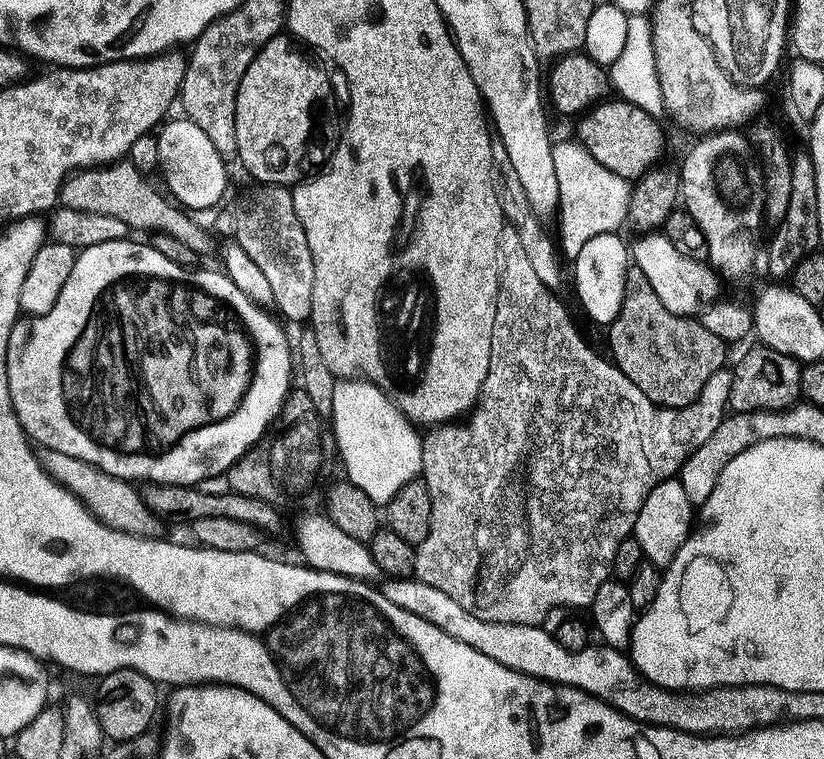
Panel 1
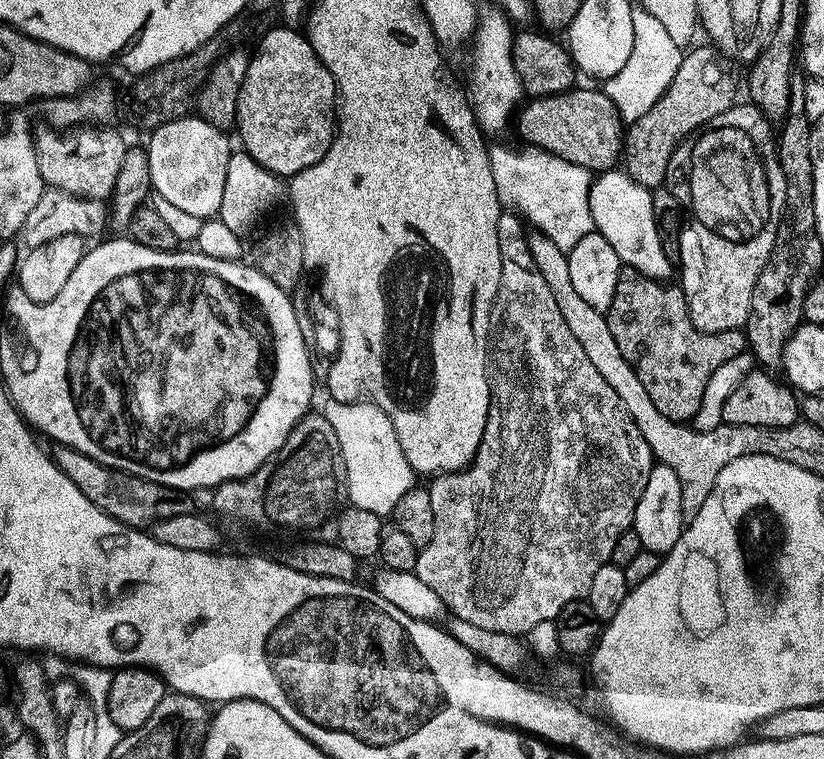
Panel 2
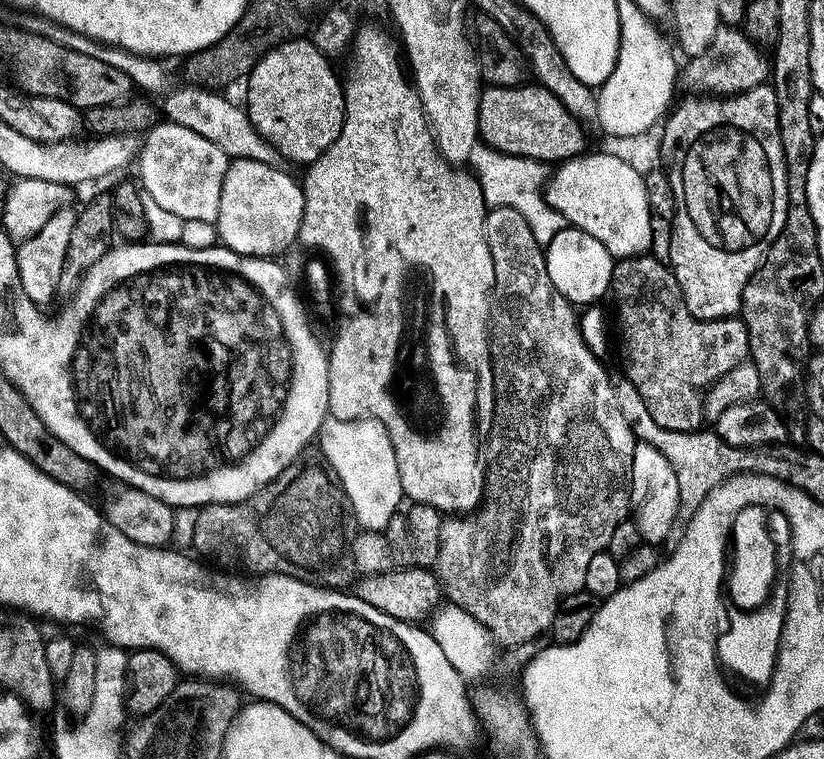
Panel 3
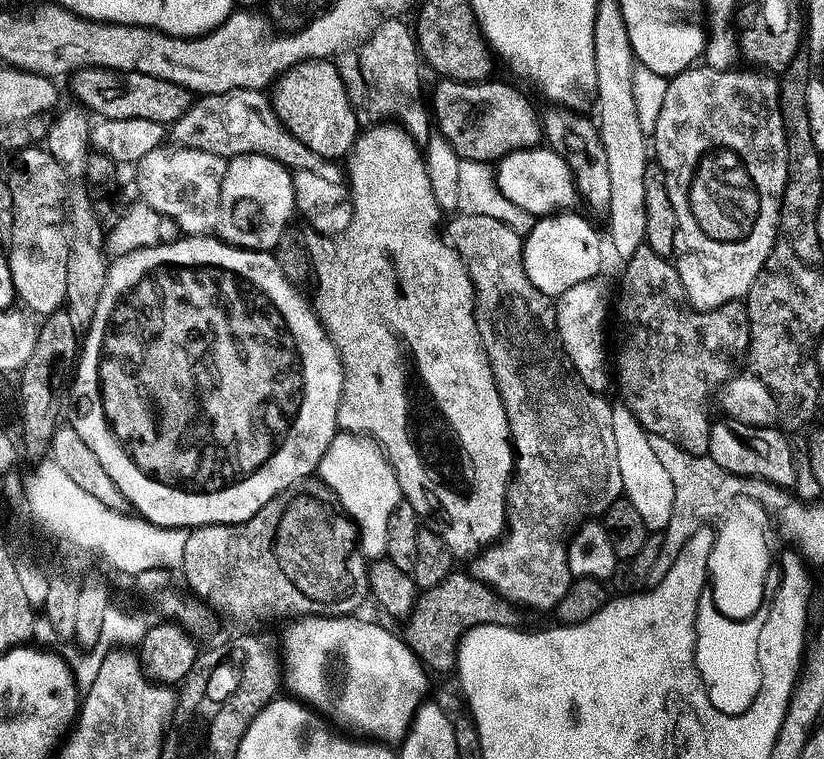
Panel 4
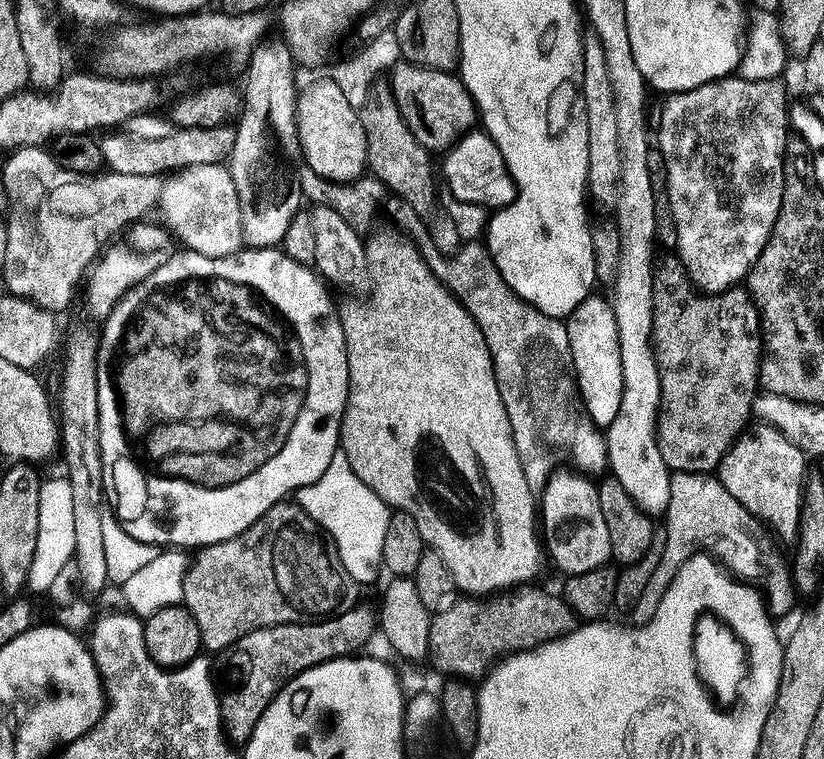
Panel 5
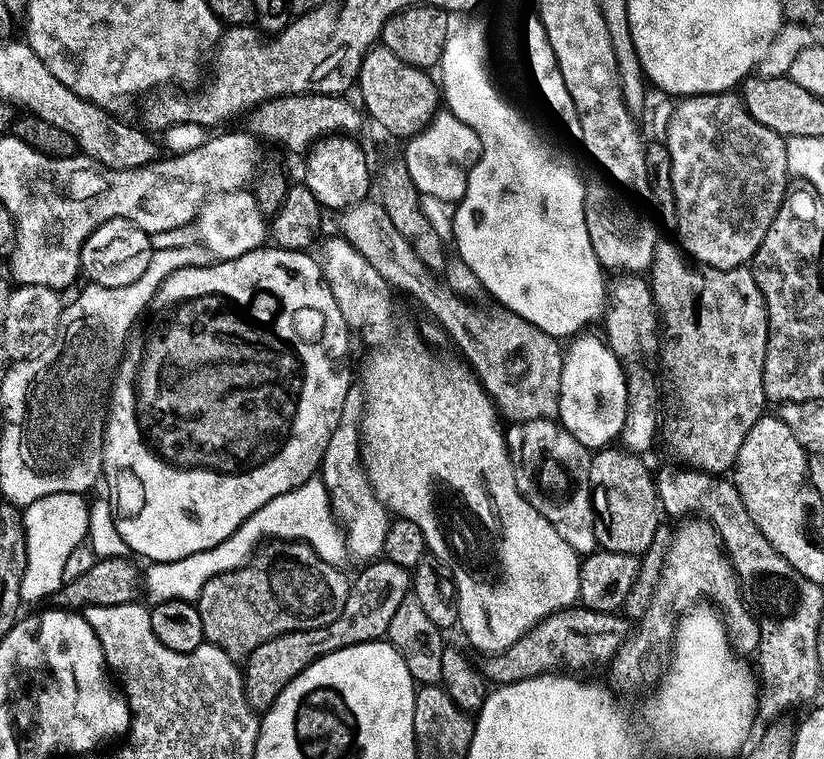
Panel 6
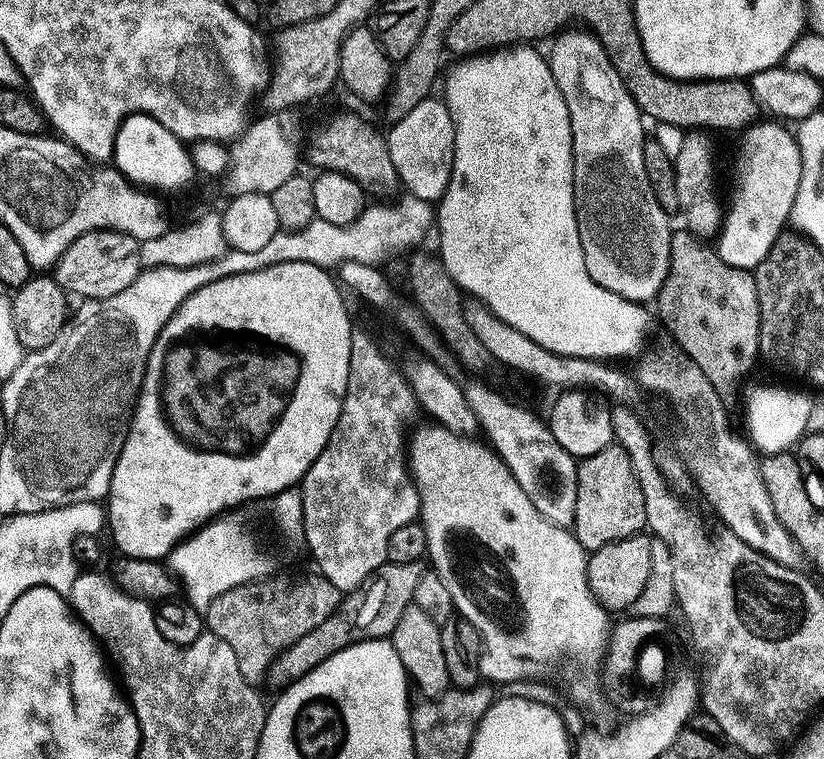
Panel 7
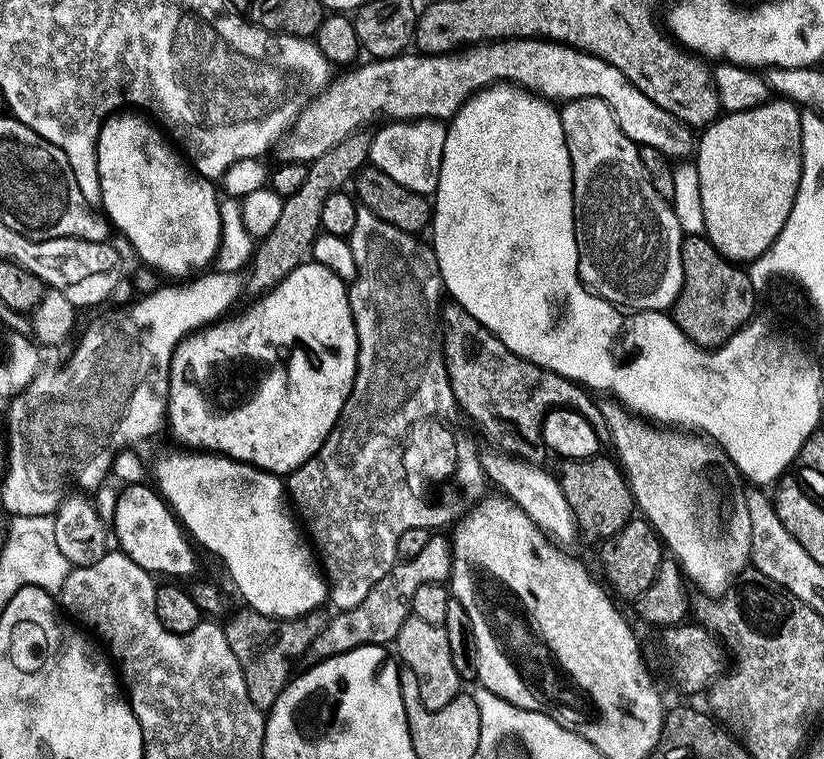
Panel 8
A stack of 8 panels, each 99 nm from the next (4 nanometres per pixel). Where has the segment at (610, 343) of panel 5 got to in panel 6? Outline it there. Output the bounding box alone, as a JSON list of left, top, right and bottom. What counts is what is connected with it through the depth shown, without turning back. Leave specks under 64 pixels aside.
[559,334,629,450]

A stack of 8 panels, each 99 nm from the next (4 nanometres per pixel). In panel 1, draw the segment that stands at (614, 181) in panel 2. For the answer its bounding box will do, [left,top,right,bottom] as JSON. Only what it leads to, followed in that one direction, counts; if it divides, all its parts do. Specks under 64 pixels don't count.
[630,233,719,318]

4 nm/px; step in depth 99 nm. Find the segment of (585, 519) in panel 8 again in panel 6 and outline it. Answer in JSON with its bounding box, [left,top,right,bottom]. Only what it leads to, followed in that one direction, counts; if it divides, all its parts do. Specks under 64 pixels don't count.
[590,446,662,557]

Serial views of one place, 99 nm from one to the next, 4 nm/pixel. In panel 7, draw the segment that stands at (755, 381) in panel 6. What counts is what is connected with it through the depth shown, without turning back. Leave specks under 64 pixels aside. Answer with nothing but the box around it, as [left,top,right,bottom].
[658,230,762,390]

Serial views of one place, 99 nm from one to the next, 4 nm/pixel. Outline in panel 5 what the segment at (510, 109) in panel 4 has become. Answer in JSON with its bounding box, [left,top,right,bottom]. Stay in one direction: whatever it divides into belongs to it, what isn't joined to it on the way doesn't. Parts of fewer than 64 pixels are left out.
[390,62,477,154]

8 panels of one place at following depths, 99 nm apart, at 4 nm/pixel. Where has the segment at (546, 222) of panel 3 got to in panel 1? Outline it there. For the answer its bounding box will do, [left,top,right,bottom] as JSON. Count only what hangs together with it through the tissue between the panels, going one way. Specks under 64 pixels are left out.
[553,140,634,260]

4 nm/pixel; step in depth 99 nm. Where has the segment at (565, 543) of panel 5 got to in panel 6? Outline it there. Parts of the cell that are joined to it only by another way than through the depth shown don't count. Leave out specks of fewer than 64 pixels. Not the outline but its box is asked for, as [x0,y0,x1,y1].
[510,420,600,558]

